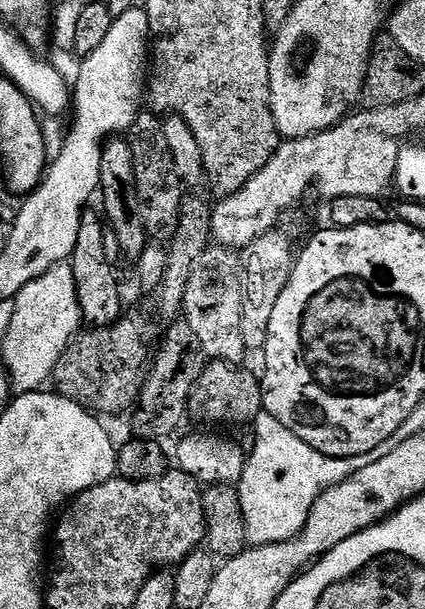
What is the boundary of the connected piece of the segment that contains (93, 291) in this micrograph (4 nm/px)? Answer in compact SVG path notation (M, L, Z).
M83 212L80 219L80 235L76 235L76 247L68 263L72 267L83 322L87 326L97 327L114 324L123 316L124 308L122 309L122 293L118 290L118 277L114 274L116 265L111 260L111 250L108 248L107 228L97 212L90 212Z

